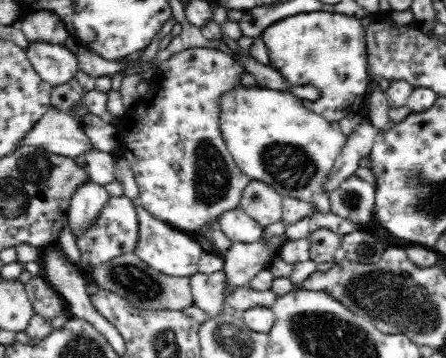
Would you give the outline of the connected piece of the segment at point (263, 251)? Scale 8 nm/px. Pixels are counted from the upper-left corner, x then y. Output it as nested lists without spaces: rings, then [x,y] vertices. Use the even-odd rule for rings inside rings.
[[[285,234],[278,236],[272,241],[270,250],[265,248],[261,239],[257,243],[234,242],[224,258],[225,301],[235,289],[249,288],[251,279],[267,268],[285,241],[288,241]]]

